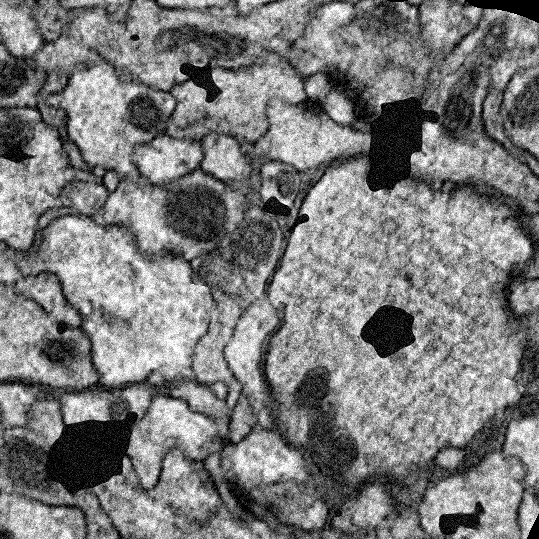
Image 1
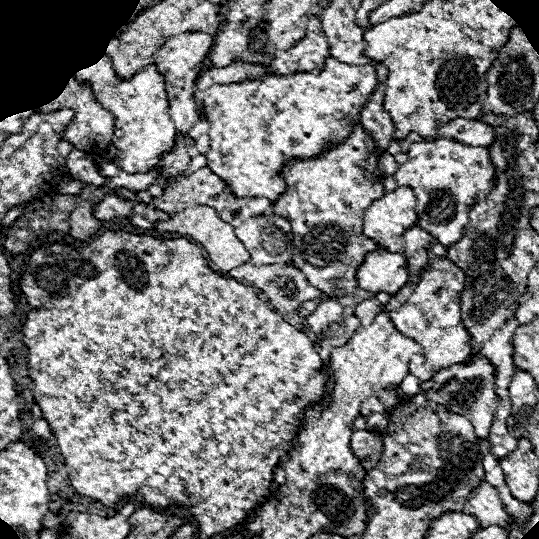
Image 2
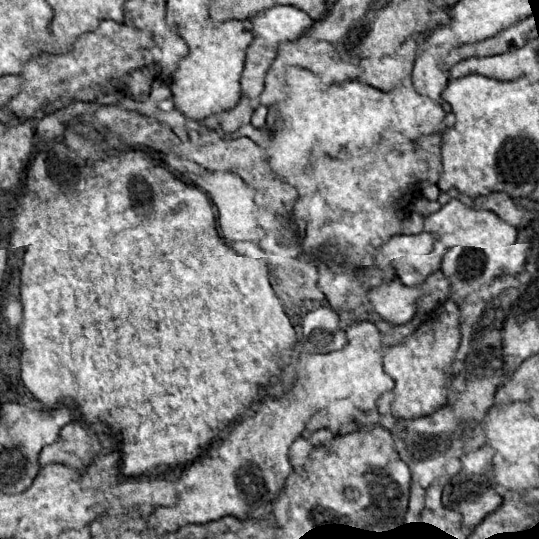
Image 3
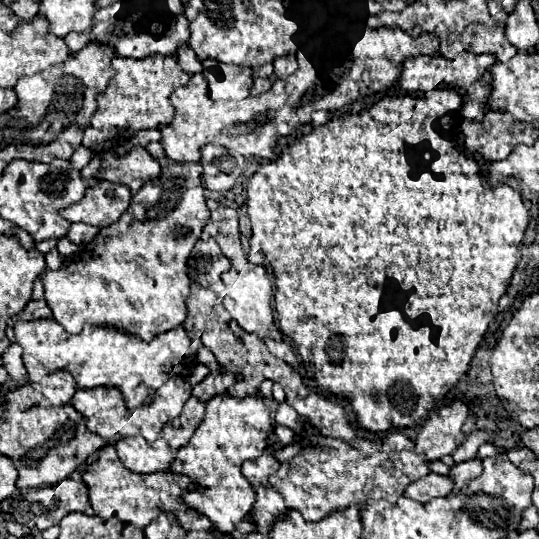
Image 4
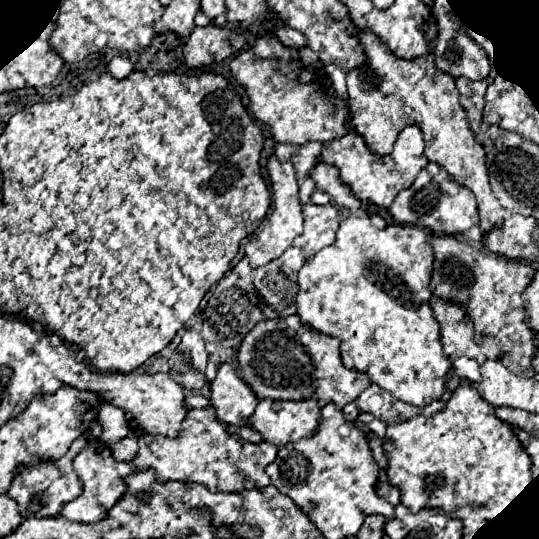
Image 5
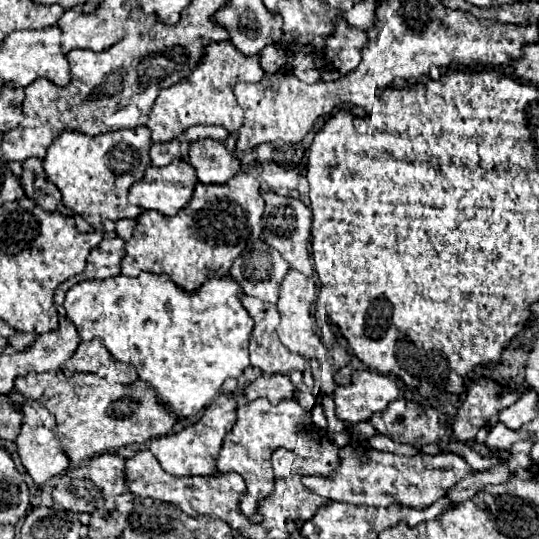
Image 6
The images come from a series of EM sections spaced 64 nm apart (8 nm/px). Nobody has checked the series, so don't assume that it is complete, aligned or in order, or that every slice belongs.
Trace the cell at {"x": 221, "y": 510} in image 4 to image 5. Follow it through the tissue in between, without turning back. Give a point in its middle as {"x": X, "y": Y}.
{"x": 378, "y": 179}

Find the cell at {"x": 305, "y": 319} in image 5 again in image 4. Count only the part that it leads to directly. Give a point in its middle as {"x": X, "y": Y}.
{"x": 102, "y": 356}

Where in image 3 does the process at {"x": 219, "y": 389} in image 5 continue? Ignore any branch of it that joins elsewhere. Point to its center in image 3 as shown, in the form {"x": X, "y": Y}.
{"x": 397, "y": 305}

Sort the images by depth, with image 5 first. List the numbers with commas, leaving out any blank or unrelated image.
5, 1, 6, 2, 3, 4

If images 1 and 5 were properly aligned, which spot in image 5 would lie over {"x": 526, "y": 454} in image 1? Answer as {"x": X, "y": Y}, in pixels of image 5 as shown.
{"x": 43, "y": 48}

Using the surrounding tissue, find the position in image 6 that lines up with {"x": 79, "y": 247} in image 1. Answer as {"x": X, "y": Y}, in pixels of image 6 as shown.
{"x": 104, "y": 304}

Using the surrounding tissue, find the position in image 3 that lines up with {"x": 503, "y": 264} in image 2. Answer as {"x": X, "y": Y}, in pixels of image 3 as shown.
{"x": 504, "y": 344}

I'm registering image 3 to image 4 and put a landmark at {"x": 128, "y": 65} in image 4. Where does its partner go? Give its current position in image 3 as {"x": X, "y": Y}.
{"x": 443, "y": 397}

